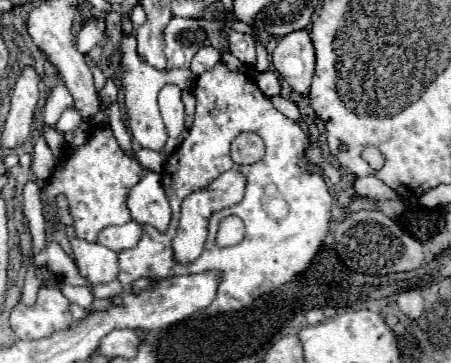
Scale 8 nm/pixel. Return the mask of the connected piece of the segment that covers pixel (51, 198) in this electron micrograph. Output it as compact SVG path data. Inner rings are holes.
M110 127L92 131L92 135L86 139L84 145L70 149L70 153L68 153L68 149L64 151L60 165L54 169L46 187L40 193L42 213L44 213L44 221L46 221L46 241L58 243L72 257L72 247L70 247L70 239L66 235L66 227L58 217L58 207L56 207L58 195L64 195L68 199L68 211L74 221L76 237L84 239L88 243L98 243L98 233L104 227L124 225L132 219L130 211L126 207L126 199L128 199L128 191L142 177L144 177L142 165L120 149Z

